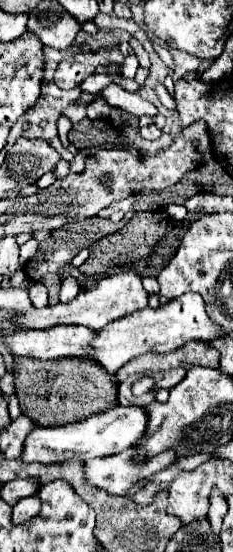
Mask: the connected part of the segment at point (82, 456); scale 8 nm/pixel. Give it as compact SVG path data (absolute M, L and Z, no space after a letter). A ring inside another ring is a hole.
M115 405L103 413L91 415L71 425L61 425L61 427L35 425L33 431L29 431L29 435L25 437L23 453L19 459L23 459L25 463L43 463L43 465L65 463L71 459L87 463L89 459L95 457L109 457L123 453L137 439L141 439L145 427L147 427L147 413L143 407L121 407L121 405Z

